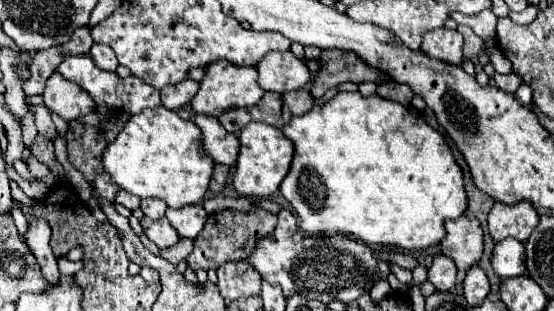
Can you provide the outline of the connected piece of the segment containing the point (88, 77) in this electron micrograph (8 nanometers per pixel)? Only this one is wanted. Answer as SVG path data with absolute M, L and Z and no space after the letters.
M85 54L85 56L65 56L65 60L57 68L57 72L61 72L63 78L79 84L85 92L89 92L97 106L105 106L109 110L121 110L129 116L135 116L145 108L153 108L153 106L161 104L159 90L153 90L153 86L141 82L141 78L137 78L137 76L119 78L115 72L97 68L97 64L93 62L93 58L89 54Z

